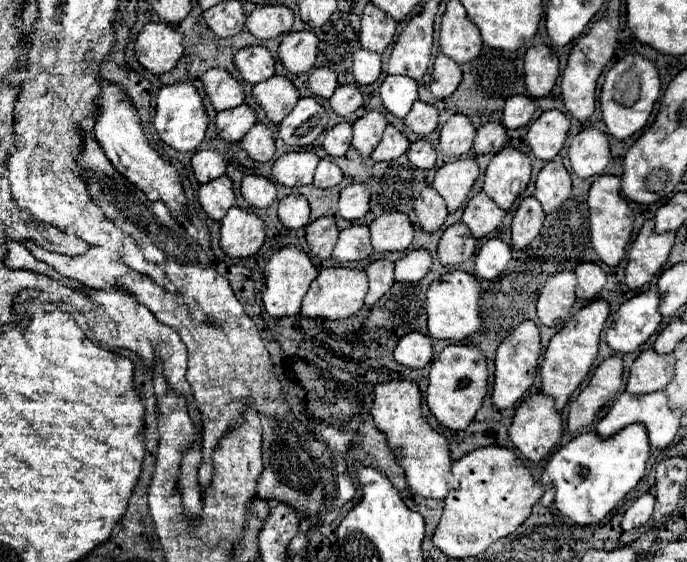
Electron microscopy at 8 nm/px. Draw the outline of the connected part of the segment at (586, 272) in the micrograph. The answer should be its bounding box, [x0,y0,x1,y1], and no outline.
[575,262,605,300]

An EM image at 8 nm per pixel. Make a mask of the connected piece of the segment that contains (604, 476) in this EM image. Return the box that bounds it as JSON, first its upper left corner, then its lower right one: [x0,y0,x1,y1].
[541,424,649,526]

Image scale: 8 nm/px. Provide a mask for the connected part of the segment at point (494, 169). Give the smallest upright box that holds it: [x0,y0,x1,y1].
[483,148,531,210]

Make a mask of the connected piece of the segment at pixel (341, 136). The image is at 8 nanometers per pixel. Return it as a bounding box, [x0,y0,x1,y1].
[323,124,351,156]

